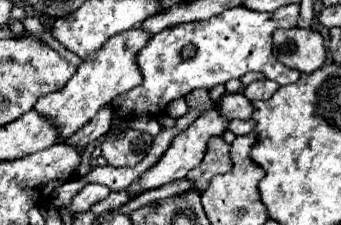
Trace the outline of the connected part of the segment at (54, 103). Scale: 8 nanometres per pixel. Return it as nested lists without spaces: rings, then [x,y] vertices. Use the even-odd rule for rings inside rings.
[[[132,28],[128,32],[112,36],[112,40],[108,40],[108,44],[104,44],[104,48],[100,48],[100,52],[92,56],[92,60],[82,60],[82,64],[78,66],[78,72],[68,80],[68,84],[62,90],[50,92],[48,96],[42,96],[34,104],[34,110],[40,116],[48,118],[50,124],[56,126],[60,136],[58,142],[64,142],[76,130],[80,130],[86,122],[90,122],[102,106],[112,102],[114,96],[140,86],[142,74],[136,66],[136,52],[144,48],[148,38],[150,34],[142,32],[140,28]]]

